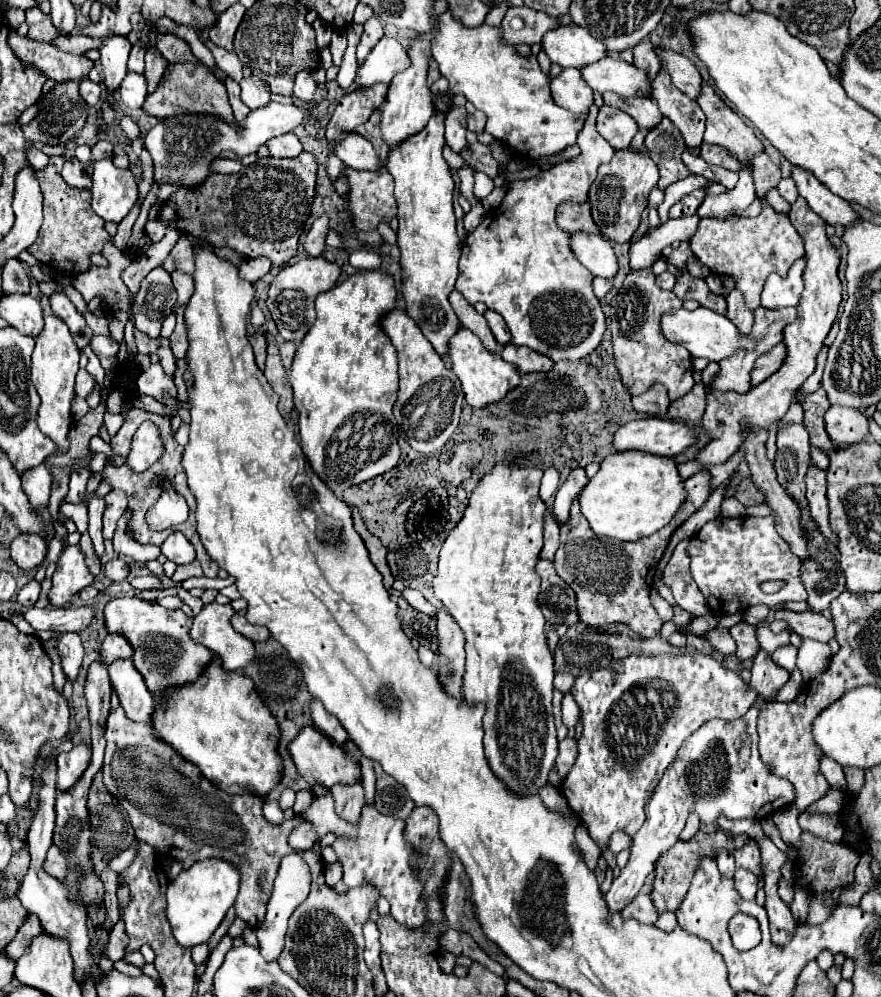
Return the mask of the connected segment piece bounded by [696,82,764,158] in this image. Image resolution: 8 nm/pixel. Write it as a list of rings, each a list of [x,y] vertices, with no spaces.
[[[702,82],[696,102],[706,114],[704,142],[726,146],[740,158],[752,158],[764,150],[760,140],[754,136],[754,130],[706,82]]]

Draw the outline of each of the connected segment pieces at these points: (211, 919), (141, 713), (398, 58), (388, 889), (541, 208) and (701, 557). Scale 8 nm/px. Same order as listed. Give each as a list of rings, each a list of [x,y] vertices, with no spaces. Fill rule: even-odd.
[[[216,858],[196,862],[192,868],[182,870],[176,878],[172,878],[166,890],[166,920],[176,942],[184,948],[208,942],[214,930],[220,926],[228,908],[232,908],[238,896],[238,884],[240,874],[236,866]]]
[[[130,660],[114,662],[114,666],[108,666],[108,672],[110,684],[120,700],[120,706],[126,712],[126,718],[150,726],[154,714],[154,700],[150,698],[150,692],[146,690],[146,684],[142,682],[142,676],[134,668],[134,664]]]
[[[382,38],[372,52],[368,54],[366,62],[356,72],[358,86],[372,86],[376,82],[388,84],[398,72],[410,66],[408,52],[400,46],[394,38]]]
[[[364,806],[362,818],[358,824],[356,840],[354,842],[344,842],[336,838],[334,850],[340,858],[342,870],[344,870],[344,884],[348,888],[370,884],[374,886],[388,902],[390,902],[390,914],[394,920],[406,924],[406,926],[420,926],[424,922],[424,910],[426,904],[420,898],[422,892],[422,882],[418,874],[408,866],[408,858],[414,854],[412,846],[404,842],[402,838],[402,820],[382,816],[376,812],[374,806]]]
[[[593,104],[589,109],[586,124],[578,134],[578,146],[582,154],[572,162],[558,164],[546,172],[540,172],[528,180],[516,180],[508,184],[508,192],[498,208],[492,208],[484,214],[482,222],[470,232],[462,246],[460,256],[460,276],[456,280],[456,290],[466,298],[468,304],[484,302],[490,310],[498,312],[512,334],[516,346],[528,346],[540,354],[558,360],[582,360],[588,356],[602,340],[606,330],[606,318],[600,308],[600,300],[592,292],[592,272],[584,268],[570,248],[570,232],[564,232],[556,226],[554,214],[558,204],[564,201],[584,203],[588,200],[588,188],[596,178],[600,162],[610,162],[614,148],[596,132],[594,118],[597,118],[598,107]]]
[[[740,516],[740,518],[714,518],[706,522],[698,534],[690,538],[688,546],[692,576],[706,596],[708,608],[714,614],[736,614],[750,606],[764,604],[774,608],[776,604],[796,600],[804,602],[808,598],[804,584],[800,580],[798,558],[794,558],[790,546],[776,534],[774,518],[756,518],[756,516]],[[782,580],[784,586],[776,594],[766,594],[760,590],[762,582]]]

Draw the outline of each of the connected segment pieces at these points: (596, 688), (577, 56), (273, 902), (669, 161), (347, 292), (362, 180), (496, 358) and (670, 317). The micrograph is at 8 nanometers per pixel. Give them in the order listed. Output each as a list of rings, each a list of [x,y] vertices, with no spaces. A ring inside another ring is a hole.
[[[658,654],[650,658],[628,656],[610,664],[608,668],[578,676],[572,694],[582,712],[584,732],[578,740],[576,764],[572,766],[562,784],[562,794],[566,796],[568,806],[588,828],[591,838],[602,852],[607,851],[608,840],[616,830],[626,832],[630,838],[640,830],[644,822],[646,802],[650,800],[666,768],[676,760],[678,748],[688,736],[692,736],[702,724],[712,718],[722,718],[726,722],[742,718],[756,700],[750,684],[742,682],[738,674],[724,668],[720,662],[706,654]],[[650,736],[654,740],[644,746],[644,738]]]
[[[576,24],[550,30],[542,40],[542,48],[552,62],[574,68],[594,64],[608,56],[604,42],[592,38],[586,28],[580,28]]]
[[[288,854],[288,856],[284,856],[282,864],[280,864],[280,870],[278,870],[278,876],[274,880],[272,894],[268,898],[264,924],[260,924],[258,930],[256,930],[258,950],[260,950],[262,958],[266,958],[268,962],[276,960],[278,954],[282,952],[284,936],[286,936],[286,928],[288,928],[288,918],[296,910],[296,906],[300,906],[306,900],[308,892],[310,892],[310,870],[308,870],[308,864],[302,860],[300,854]]]
[[[662,120],[654,130],[648,130],[644,144],[650,152],[650,158],[660,170],[660,190],[690,176],[690,170],[682,164],[680,158],[686,144],[682,142],[682,136],[678,134],[678,130],[674,130],[674,124],[670,120]]]
[[[358,270],[354,272],[352,276],[348,276],[342,284],[334,286],[332,290],[320,294],[316,298],[316,322],[312,324],[310,332],[306,334],[306,338],[300,342],[300,348],[294,356],[294,362],[292,362],[292,368],[290,368],[290,384],[294,388],[294,406],[298,408],[298,426],[300,426],[300,442],[302,442],[302,450],[306,454],[306,458],[310,460],[310,466],[312,470],[320,476],[320,480],[336,494],[340,496],[346,488],[354,486],[354,484],[360,484],[360,482],[366,482],[370,478],[376,478],[388,470],[392,470],[396,464],[398,464],[398,458],[400,458],[400,448],[398,448],[398,428],[396,428],[396,422],[394,422],[394,414],[392,414],[392,406],[394,406],[394,400],[392,396],[396,396],[398,392],[398,358],[396,358],[396,350],[392,346],[392,342],[388,340],[388,336],[382,332],[380,328],[380,320],[390,314],[392,310],[396,310],[396,288],[394,288],[394,280],[388,272],[382,272],[382,270]]]
[[[328,154],[326,162],[326,172],[332,181],[336,181],[342,174],[346,175],[350,182],[350,194],[348,194],[348,208],[354,214],[354,226],[358,230],[374,230],[380,220],[390,222],[392,216],[396,214],[396,202],[394,202],[394,180],[390,178],[390,172],[386,168],[378,170],[352,170],[346,166],[335,154]]]
[[[462,328],[458,334],[454,334],[454,340],[450,340],[450,362],[454,374],[462,382],[462,392],[466,396],[466,402],[472,408],[486,408],[494,402],[500,402],[520,382],[520,374],[516,366],[502,360],[498,352],[488,352],[480,342],[480,338],[466,328]]]
[[[704,306],[696,308],[696,310],[686,310],[680,308],[676,312],[668,312],[662,314],[662,334],[674,342],[684,346],[694,358],[708,358],[712,362],[720,362],[722,358],[728,358],[730,354],[734,354],[738,348],[754,348],[754,340],[748,336],[740,336],[736,326],[722,314],[716,314],[714,310],[708,310]]]

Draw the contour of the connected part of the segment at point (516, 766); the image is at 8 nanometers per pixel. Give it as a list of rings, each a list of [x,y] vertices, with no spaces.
[[[506,462],[494,466],[482,476],[470,496],[464,518],[448,534],[438,562],[438,574],[432,582],[436,598],[456,618],[466,636],[466,672],[464,698],[468,704],[484,700],[484,748],[494,774],[518,794],[538,794],[546,784],[548,772],[558,754],[556,728],[552,718],[552,682],[550,666],[554,666],[552,652],[546,644],[546,620],[538,606],[540,578],[534,570],[538,552],[542,550],[542,516],[546,504],[538,496],[542,478],[538,468],[518,468]]]

